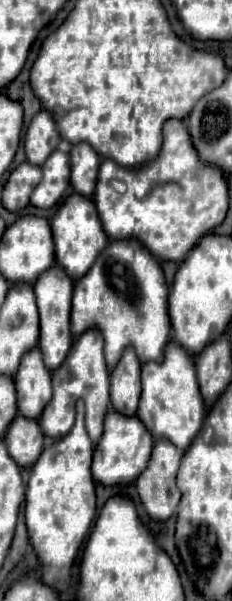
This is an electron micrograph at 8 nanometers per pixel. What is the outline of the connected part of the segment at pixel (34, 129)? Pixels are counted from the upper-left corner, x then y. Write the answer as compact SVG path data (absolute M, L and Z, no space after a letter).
M40 110L26 132L26 158L30 164L42 166L42 162L56 150L60 142L60 134L58 134L58 126L54 122L54 118L50 118L48 110Z

